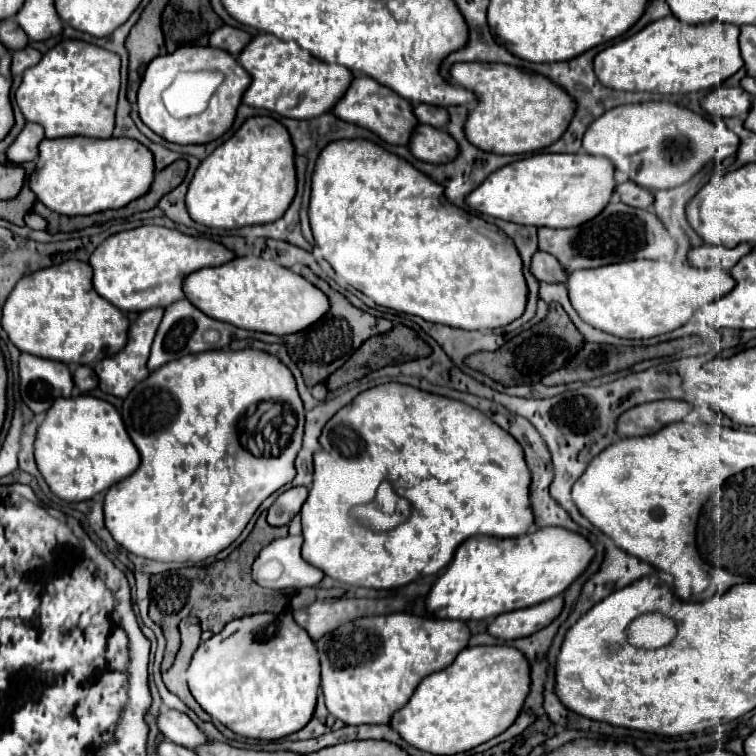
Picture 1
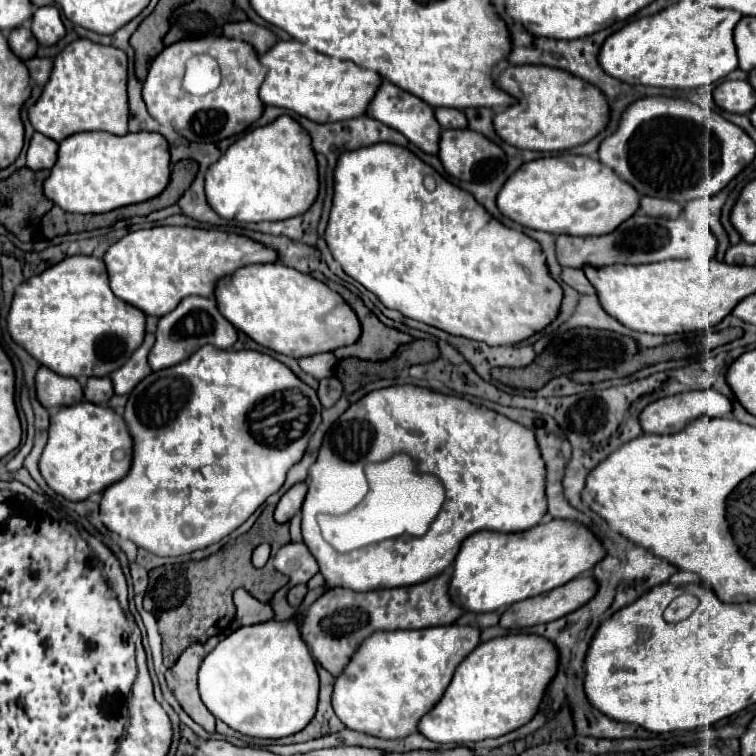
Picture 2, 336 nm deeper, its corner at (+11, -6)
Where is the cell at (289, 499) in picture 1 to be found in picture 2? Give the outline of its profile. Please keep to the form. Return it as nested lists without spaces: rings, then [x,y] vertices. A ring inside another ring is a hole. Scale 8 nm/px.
[[[296,483],[294,487],[290,487],[280,503],[276,505],[276,511],[274,511],[274,521],[276,523],[286,523],[290,521],[302,507],[304,503],[304,497],[306,497],[306,483]]]

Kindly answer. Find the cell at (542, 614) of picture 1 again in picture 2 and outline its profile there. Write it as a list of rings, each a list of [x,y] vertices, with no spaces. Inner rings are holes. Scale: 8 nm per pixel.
[[[582,575],[578,579],[568,581],[568,585],[562,585],[558,589],[552,589],[550,593],[538,595],[536,599],[524,599],[524,603],[514,603],[508,607],[500,617],[500,627],[504,629],[522,629],[532,627],[540,623],[556,621],[584,603],[588,603],[598,585],[592,575]]]

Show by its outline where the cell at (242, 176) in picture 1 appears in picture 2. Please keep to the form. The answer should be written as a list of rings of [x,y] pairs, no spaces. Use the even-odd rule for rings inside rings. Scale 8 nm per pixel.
[[[288,115],[234,141],[206,171],[206,201],[222,219],[258,223],[302,215],[318,195],[318,167],[310,135]]]

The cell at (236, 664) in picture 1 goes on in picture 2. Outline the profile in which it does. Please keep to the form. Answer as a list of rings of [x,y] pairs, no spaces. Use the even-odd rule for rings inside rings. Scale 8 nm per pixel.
[[[324,587],[310,590],[291,620],[266,621],[232,631],[204,657],[198,671],[198,691],[216,719],[258,739],[288,737],[312,721],[318,703],[318,673],[300,637],[297,620],[324,592]]]

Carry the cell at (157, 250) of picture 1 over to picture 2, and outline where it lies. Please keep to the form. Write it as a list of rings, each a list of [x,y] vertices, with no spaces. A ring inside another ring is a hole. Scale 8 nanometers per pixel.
[[[152,227],[128,233],[110,245],[102,261],[108,269],[110,289],[118,299],[138,307],[146,315],[162,317],[184,297],[212,297],[216,281],[238,267],[274,263],[278,261],[278,255],[272,249],[234,233],[194,227]]]

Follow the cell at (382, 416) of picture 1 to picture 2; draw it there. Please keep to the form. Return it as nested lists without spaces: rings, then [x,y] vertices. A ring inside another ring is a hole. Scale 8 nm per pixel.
[[[394,385],[364,395],[360,401],[350,405],[324,435],[318,459],[310,467],[308,495],[302,505],[302,537],[306,547],[320,565],[320,573],[326,579],[326,587],[330,589],[344,587],[366,593],[386,587],[408,587],[424,583],[426,579],[442,573],[456,559],[460,543],[468,535],[478,531],[500,531],[500,533],[524,531],[538,525],[544,513],[546,513],[544,463],[540,459],[536,439],[532,437],[530,431],[526,431],[524,425],[514,423],[504,415],[490,411],[486,407],[476,407],[474,403],[462,397],[442,395],[426,387]],[[398,453],[412,457],[420,473],[430,473],[440,479],[446,491],[442,511],[422,537],[390,539],[384,541],[382,545],[356,549],[352,553],[338,553],[336,549],[332,549],[330,543],[322,539],[320,527],[316,525],[316,515],[318,513],[342,515],[342,511],[352,511],[368,493],[368,481],[364,473],[366,463],[378,463]]]

